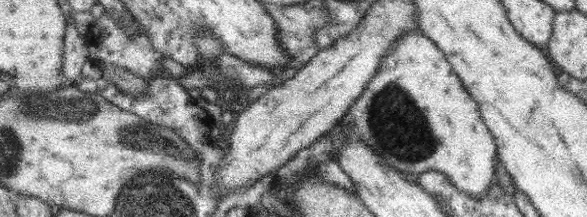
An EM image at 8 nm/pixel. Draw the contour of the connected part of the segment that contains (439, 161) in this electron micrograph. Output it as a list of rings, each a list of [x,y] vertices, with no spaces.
[[[421,29],[406,33],[383,58],[380,72],[372,79],[367,91],[352,107],[350,114],[331,134],[334,142],[332,160],[339,160],[346,148],[350,133],[354,132],[364,144],[381,154],[398,171],[420,176],[432,170],[443,172],[451,178],[459,190],[466,191],[474,198],[481,199],[488,194],[493,184],[498,184],[496,174],[496,156],[499,156],[496,138],[485,122],[480,104],[468,92],[463,78],[455,71],[455,66],[448,60],[447,54]]]

